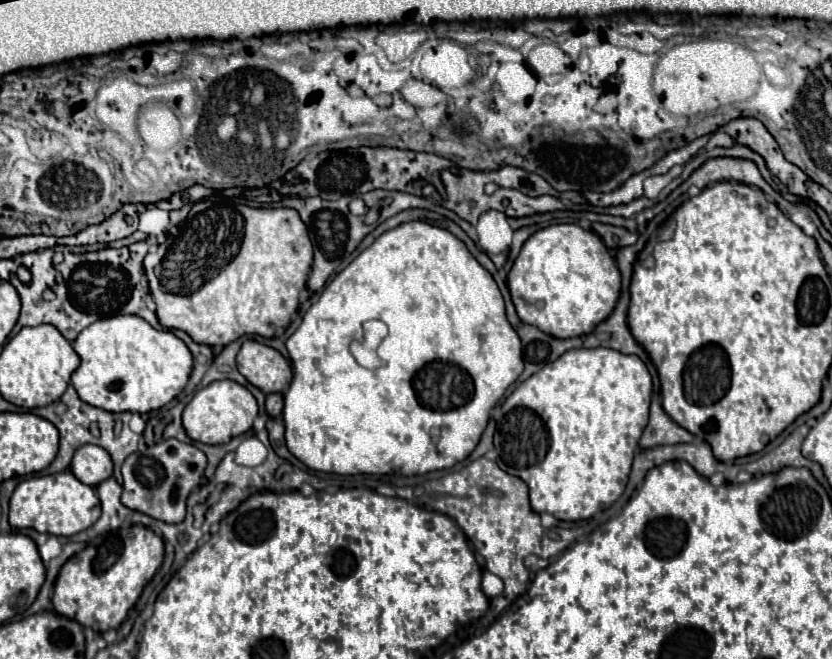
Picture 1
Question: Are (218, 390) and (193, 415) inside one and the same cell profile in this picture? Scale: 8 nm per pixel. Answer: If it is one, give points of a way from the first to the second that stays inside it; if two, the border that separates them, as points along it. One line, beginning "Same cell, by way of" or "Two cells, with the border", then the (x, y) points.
Same cell, by way of (198, 401)

